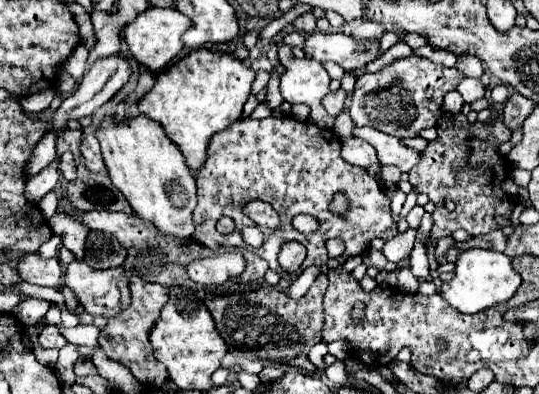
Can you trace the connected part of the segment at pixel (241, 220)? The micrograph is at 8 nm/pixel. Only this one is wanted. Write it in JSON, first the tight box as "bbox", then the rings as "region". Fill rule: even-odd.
{"bbox":[194,115,398,279],"region":[[[282,115],[282,117],[266,117],[266,119],[240,119],[236,123],[232,123],[228,129],[220,131],[214,135],[214,139],[210,141],[208,145],[208,159],[206,163],[202,165],[202,169],[198,169],[196,173],[196,183],[198,183],[198,205],[194,209],[194,239],[204,245],[204,247],[210,247],[214,249],[214,245],[222,245],[222,235],[216,231],[216,223],[220,217],[228,215],[236,221],[236,235],[228,235],[224,237],[224,243],[226,245],[234,245],[234,243],[240,243],[240,229],[242,227],[248,227],[248,217],[242,213],[242,207],[248,203],[248,201],[254,201],[254,199],[260,199],[260,201],[266,201],[274,207],[274,211],[278,211],[280,215],[280,227],[276,229],[268,229],[268,227],[262,227],[262,233],[264,233],[264,247],[258,249],[258,255],[262,259],[266,259],[270,263],[270,269],[276,271],[278,275],[282,277],[288,277],[292,279],[292,273],[284,273],[278,265],[278,251],[280,247],[286,243],[286,241],[298,241],[308,249],[308,255],[304,259],[304,265],[310,267],[310,265],[316,265],[320,263],[318,267],[328,267],[328,269],[334,269],[334,267],[340,267],[348,257],[354,257],[354,255],[362,255],[370,241],[376,239],[376,237],[382,237],[382,239],[392,239],[396,233],[398,233],[398,227],[392,219],[392,211],[390,211],[390,199],[384,195],[380,183],[376,177],[370,177],[362,167],[358,165],[350,165],[342,159],[340,155],[340,139],[336,137],[336,133],[332,129],[320,129],[316,127],[314,123],[310,121],[298,121],[294,119],[292,115]],[[342,191],[346,193],[346,197],[350,199],[350,209],[346,215],[334,215],[328,211],[328,205],[332,203],[332,197]],[[298,213],[308,213],[308,215],[314,215],[318,221],[320,221],[320,231],[318,233],[310,233],[310,235],[302,235],[298,233],[294,227],[292,227],[292,217],[298,215]],[[330,237],[338,237],[346,243],[346,251],[336,257],[336,259],[330,259],[324,251],[324,241],[328,241]]]}

